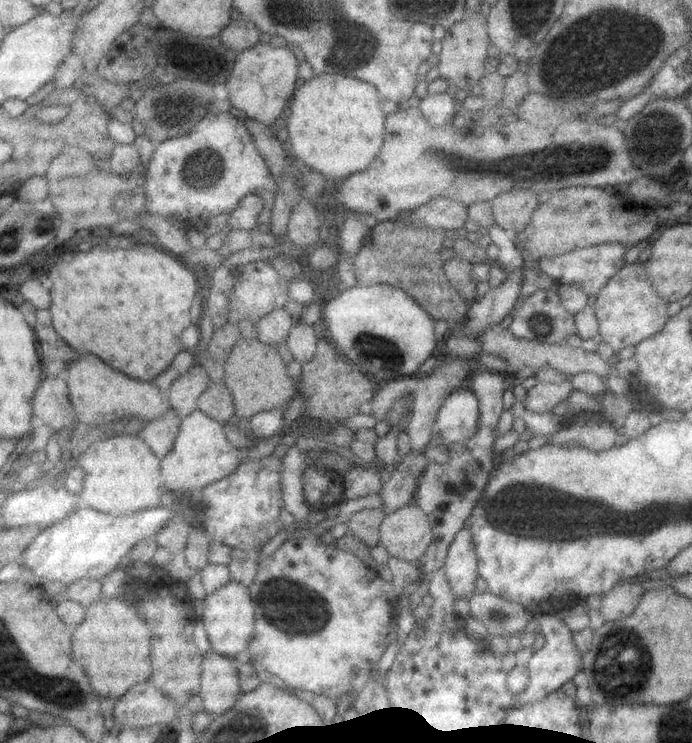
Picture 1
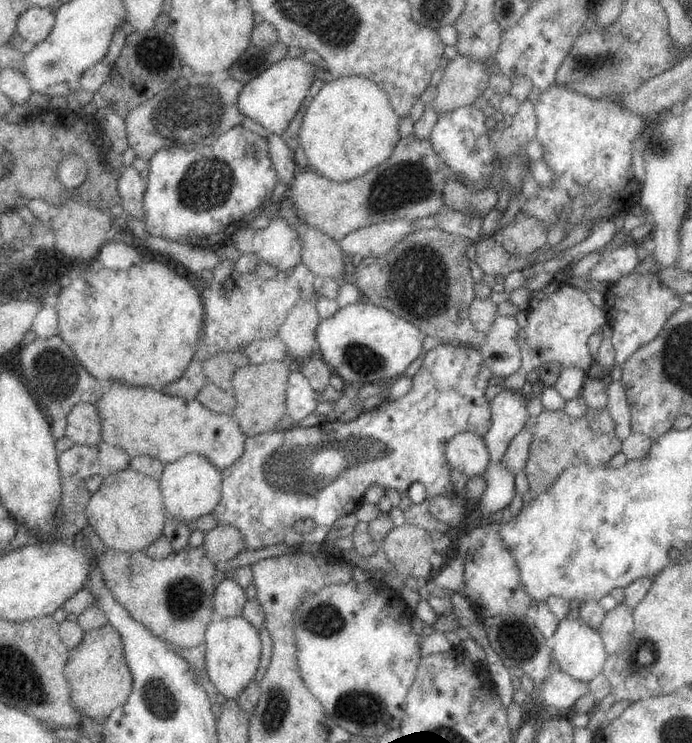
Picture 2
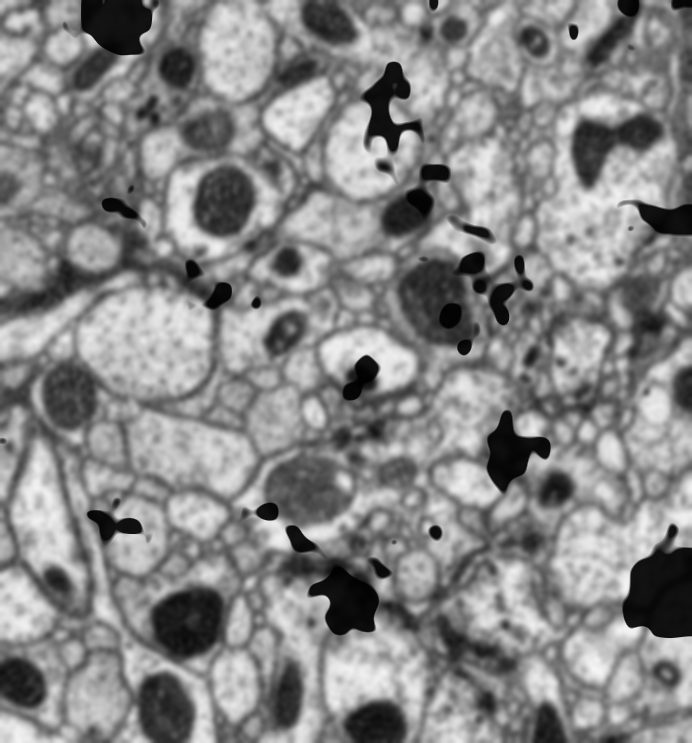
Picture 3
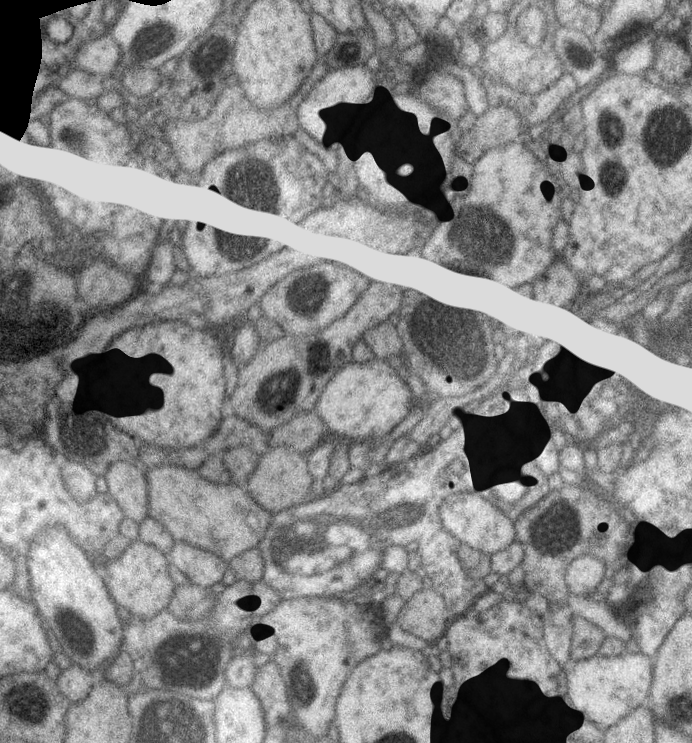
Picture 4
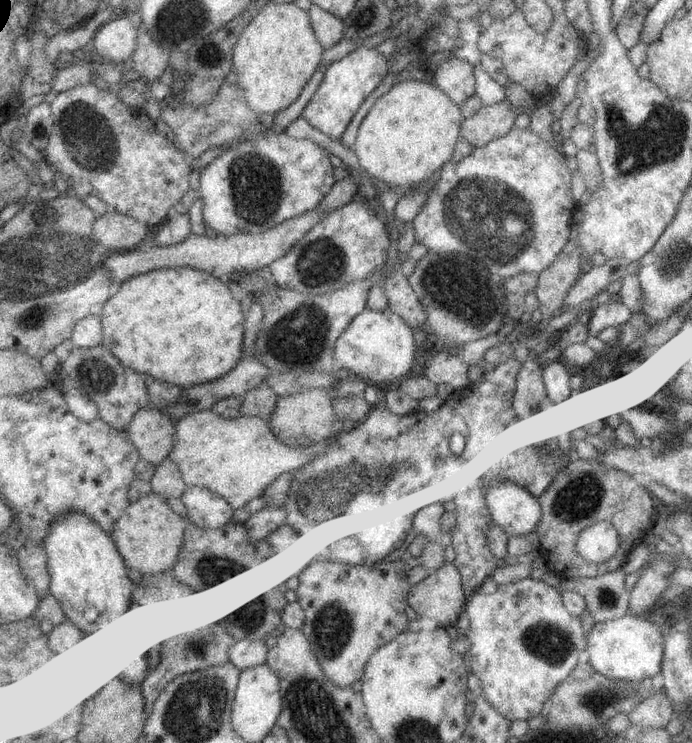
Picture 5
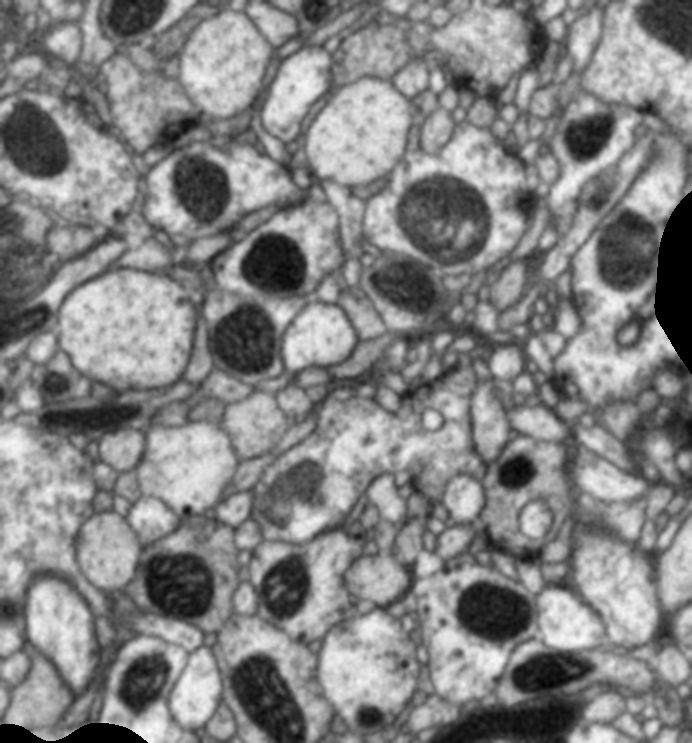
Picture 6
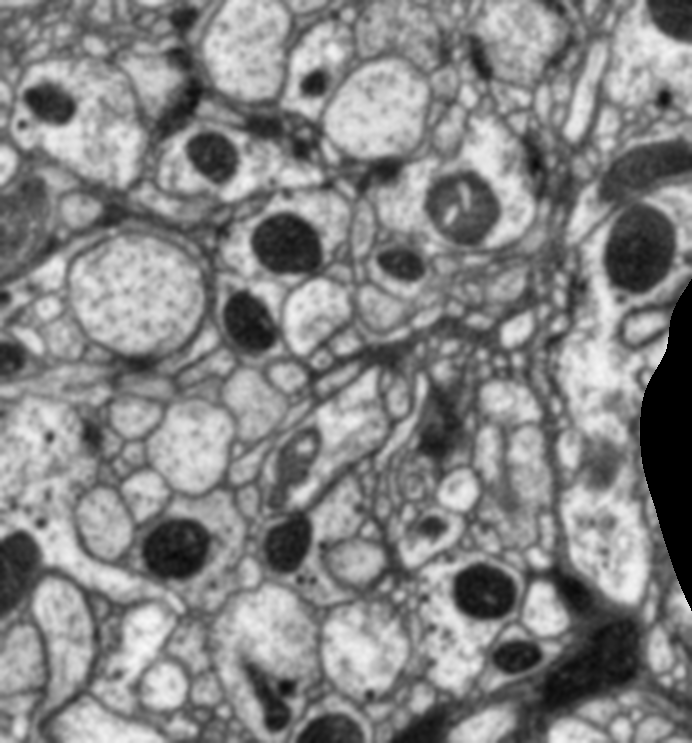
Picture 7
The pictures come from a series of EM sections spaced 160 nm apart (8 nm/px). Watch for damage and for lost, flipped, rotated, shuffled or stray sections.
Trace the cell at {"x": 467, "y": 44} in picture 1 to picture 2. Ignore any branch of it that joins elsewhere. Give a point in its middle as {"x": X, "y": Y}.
{"x": 462, "y": 81}

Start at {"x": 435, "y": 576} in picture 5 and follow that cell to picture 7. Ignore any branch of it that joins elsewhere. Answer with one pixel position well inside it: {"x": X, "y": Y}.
{"x": 355, "y": 561}

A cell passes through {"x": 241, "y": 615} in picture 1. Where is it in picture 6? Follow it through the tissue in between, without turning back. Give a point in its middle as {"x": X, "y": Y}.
{"x": 193, "y": 698}

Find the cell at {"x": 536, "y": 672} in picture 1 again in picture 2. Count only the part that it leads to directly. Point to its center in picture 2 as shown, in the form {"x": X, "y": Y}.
{"x": 578, "y": 647}

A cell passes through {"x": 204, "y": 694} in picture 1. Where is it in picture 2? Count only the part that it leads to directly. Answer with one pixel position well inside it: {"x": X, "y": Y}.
{"x": 232, "y": 726}

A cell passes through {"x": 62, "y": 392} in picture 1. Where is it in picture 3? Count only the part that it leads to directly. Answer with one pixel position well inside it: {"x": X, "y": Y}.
{"x": 106, "y": 442}

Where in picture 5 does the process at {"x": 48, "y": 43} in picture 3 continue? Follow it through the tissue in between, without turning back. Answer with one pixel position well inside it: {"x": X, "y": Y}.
{"x": 116, "y": 40}

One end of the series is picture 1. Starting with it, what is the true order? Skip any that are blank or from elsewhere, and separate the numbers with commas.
1, 2, 3, 4, 5, 6, 7

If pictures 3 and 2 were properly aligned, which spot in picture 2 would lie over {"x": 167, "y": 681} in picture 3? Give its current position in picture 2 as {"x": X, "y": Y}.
{"x": 163, "y": 663}

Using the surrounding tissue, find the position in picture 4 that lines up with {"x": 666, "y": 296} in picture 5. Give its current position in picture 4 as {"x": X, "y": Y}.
{"x": 665, "y": 308}

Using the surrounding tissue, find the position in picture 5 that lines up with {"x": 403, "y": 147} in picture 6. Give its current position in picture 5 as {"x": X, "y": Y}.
{"x": 456, "y": 148}

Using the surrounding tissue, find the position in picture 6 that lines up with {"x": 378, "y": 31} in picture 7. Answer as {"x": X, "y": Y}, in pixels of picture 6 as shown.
{"x": 358, "y": 52}

